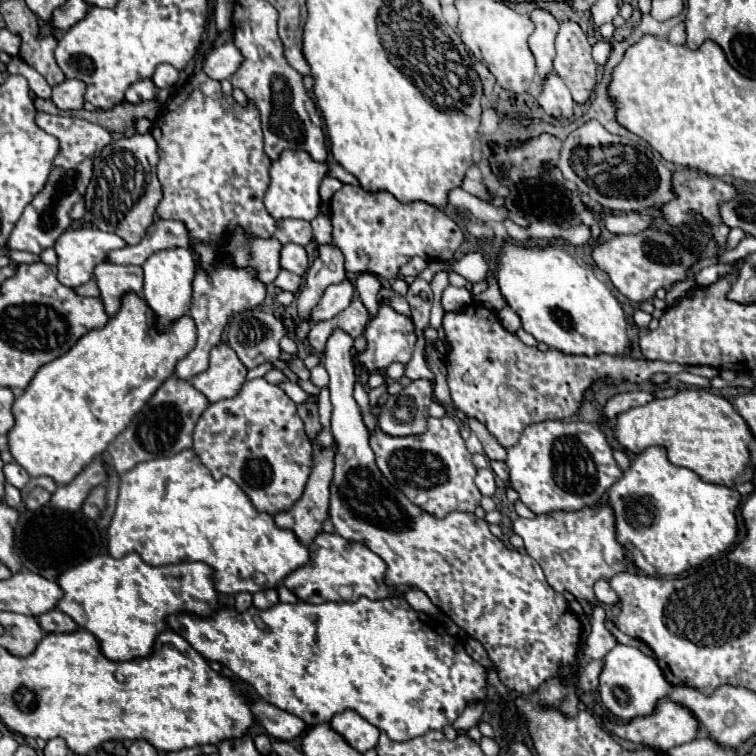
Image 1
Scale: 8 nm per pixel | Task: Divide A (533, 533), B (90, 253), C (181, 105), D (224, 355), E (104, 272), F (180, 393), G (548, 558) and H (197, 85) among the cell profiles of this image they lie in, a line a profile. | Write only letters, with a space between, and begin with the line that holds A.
A G
B
C H
D
E
F

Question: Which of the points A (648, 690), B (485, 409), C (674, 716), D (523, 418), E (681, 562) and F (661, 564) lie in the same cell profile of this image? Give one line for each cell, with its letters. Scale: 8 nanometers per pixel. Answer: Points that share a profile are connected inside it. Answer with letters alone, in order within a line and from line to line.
A
B D
C
E F

